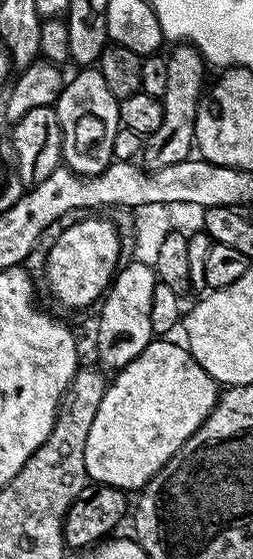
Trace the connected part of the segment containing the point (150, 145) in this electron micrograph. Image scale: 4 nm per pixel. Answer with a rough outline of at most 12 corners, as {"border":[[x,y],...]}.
{"border":[[176,43],[164,61],[162,127],[147,137],[149,170],[193,156],[204,56]]}

